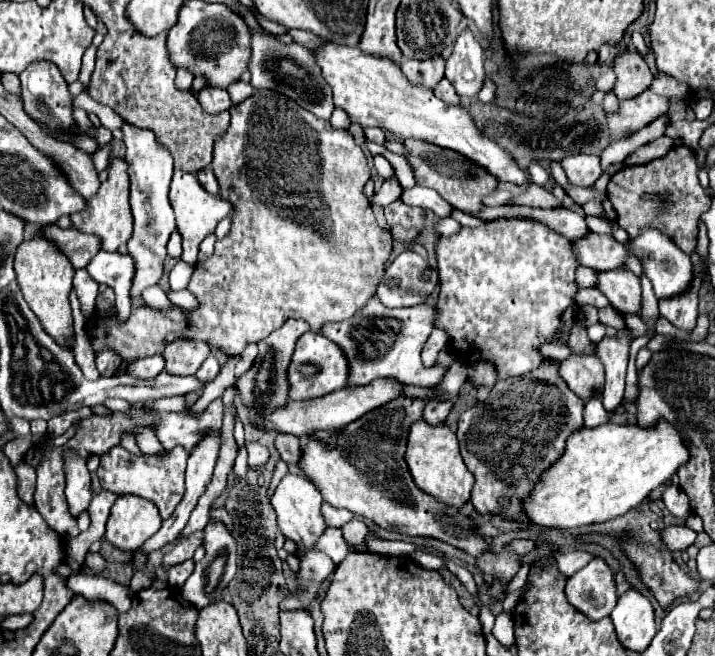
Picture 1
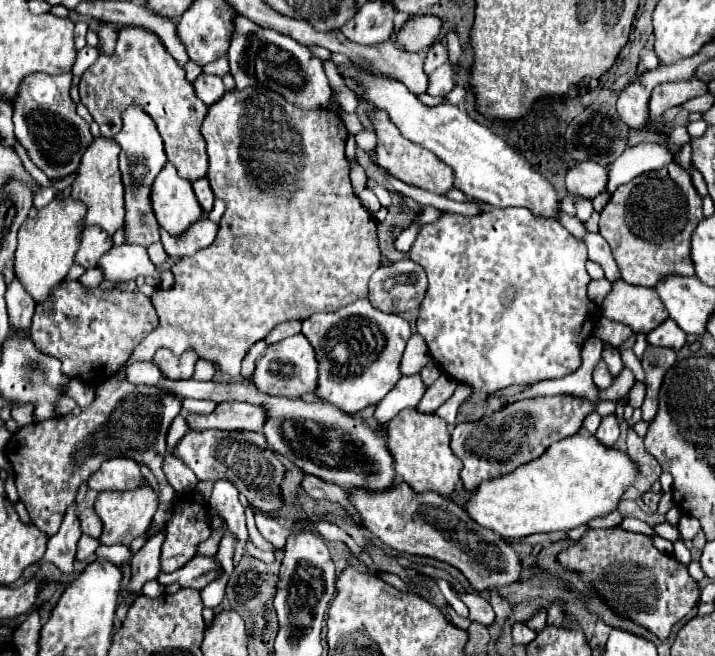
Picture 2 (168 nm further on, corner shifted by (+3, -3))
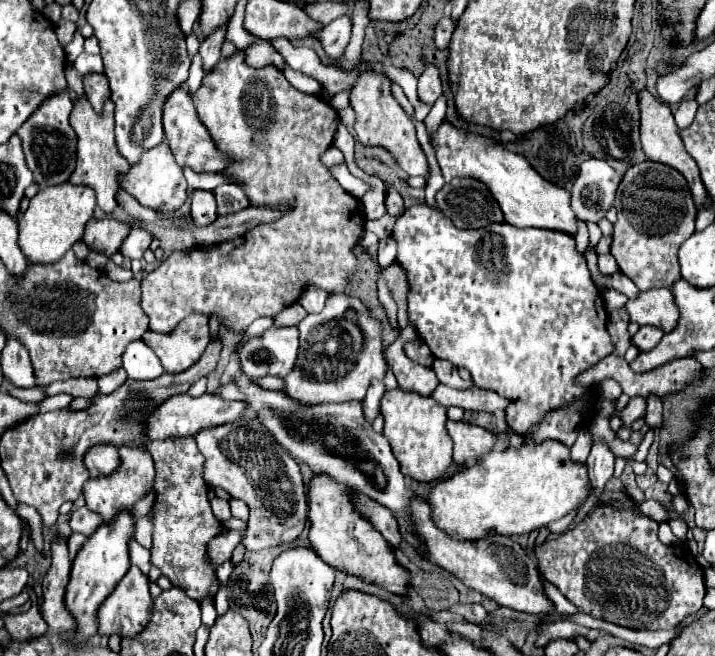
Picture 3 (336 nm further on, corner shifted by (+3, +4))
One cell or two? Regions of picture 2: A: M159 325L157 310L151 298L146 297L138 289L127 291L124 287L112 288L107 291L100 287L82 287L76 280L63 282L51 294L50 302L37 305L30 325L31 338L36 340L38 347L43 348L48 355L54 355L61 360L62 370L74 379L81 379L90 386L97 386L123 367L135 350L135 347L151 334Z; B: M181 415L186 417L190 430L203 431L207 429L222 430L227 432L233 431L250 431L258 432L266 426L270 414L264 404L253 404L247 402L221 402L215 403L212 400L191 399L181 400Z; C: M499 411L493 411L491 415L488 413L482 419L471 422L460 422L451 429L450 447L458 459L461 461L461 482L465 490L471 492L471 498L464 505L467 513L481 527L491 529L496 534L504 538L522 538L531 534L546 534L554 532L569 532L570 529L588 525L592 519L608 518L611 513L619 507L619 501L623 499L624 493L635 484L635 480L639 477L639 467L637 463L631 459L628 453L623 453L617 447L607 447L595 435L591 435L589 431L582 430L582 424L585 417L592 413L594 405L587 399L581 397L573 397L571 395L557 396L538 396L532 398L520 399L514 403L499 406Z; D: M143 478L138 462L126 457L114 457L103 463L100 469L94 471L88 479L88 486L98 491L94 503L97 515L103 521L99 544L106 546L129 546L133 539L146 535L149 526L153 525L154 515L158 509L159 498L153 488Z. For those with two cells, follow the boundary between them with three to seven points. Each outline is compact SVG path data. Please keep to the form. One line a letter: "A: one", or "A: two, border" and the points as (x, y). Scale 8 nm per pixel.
A: one
B: two, border (217, 403), (216, 407), (209, 413), (185, 416)
C: two, border (581, 430), (551, 444), (541, 454), (514, 471), (483, 481), (472, 494)
D: two, border (146, 484), (134, 490), (105, 490), (99, 492)

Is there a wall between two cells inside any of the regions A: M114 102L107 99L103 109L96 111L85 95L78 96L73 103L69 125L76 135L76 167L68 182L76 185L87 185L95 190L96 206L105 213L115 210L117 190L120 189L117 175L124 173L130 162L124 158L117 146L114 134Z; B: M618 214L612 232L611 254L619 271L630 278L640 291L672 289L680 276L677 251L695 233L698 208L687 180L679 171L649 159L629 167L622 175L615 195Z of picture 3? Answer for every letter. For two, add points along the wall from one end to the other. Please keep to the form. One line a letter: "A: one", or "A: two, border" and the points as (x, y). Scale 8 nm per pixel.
A: one
B: one

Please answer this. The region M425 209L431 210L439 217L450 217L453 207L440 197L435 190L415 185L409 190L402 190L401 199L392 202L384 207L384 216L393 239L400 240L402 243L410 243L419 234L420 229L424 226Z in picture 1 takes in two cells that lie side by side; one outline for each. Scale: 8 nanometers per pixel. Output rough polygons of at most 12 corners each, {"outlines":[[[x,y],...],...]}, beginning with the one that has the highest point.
{"outlines":[[[415,185],[401,202],[450,217],[453,207],[435,190]],[[401,199],[384,207],[393,239],[410,243],[424,226],[425,209]]]}

